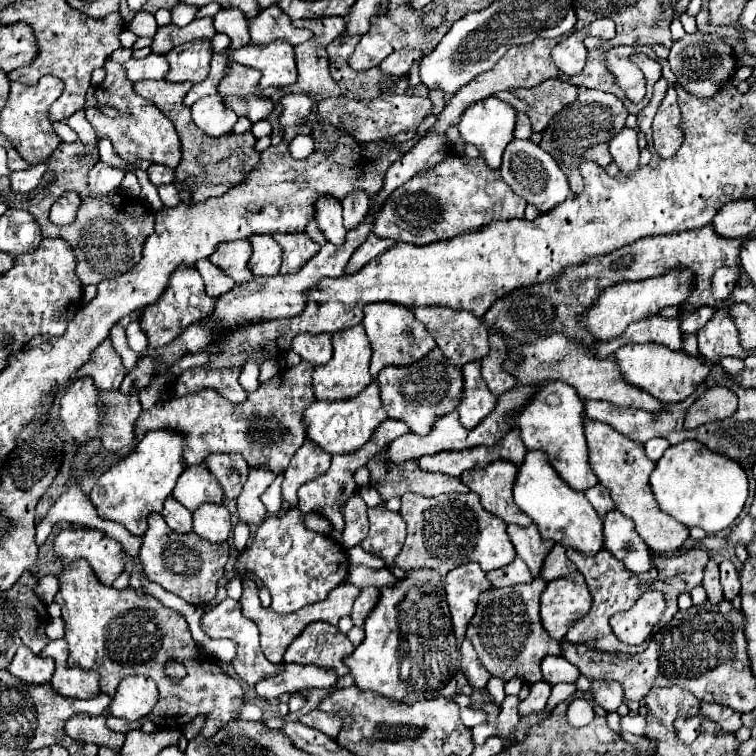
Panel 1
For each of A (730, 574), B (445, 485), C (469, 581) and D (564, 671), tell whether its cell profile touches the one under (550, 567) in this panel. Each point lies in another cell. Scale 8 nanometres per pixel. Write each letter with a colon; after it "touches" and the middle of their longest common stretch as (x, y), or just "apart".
A: apart
B: apart
C: apart
D: apart

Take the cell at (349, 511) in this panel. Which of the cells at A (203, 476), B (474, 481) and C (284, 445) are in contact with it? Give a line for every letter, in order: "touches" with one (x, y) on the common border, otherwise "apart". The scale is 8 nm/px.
A: apart
B: apart
C: apart

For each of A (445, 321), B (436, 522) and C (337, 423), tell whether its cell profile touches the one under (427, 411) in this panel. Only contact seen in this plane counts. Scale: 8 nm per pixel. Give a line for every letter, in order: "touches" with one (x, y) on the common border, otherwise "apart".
A: touches (448, 358)
B: apart
C: touches (380, 399)

